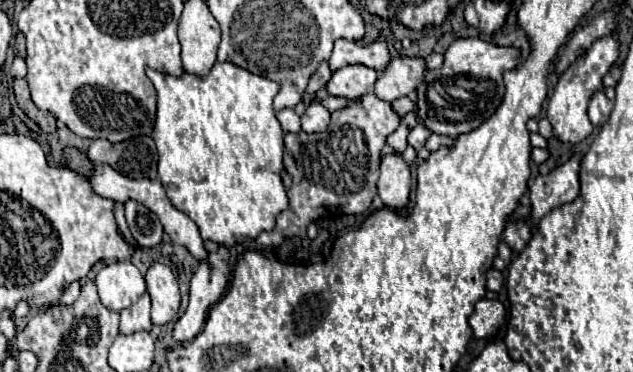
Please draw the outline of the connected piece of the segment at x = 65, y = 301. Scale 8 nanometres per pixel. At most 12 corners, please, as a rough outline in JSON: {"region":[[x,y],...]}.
{"region":[[79,281],[71,283],[61,299],[55,303],[61,305],[73,305],[79,297],[81,285]]}

